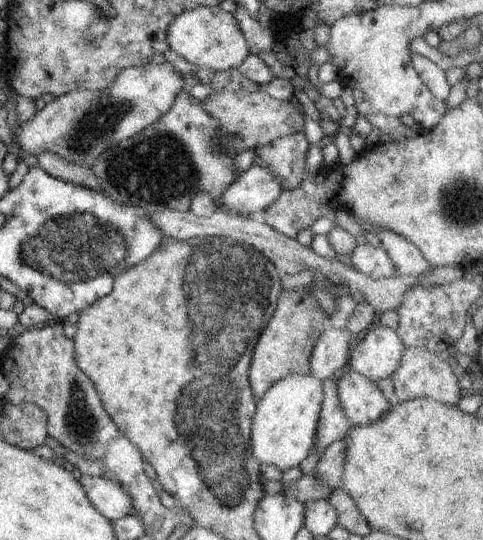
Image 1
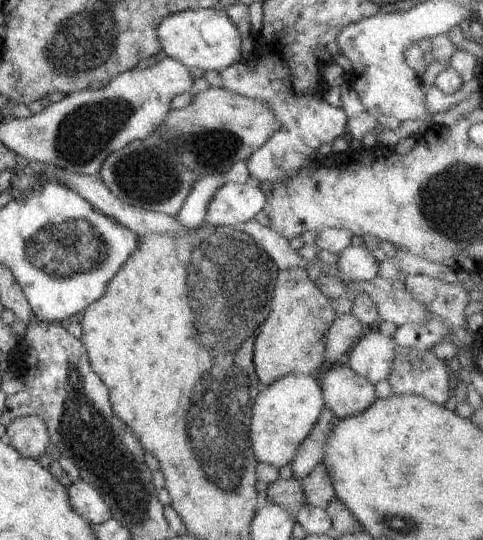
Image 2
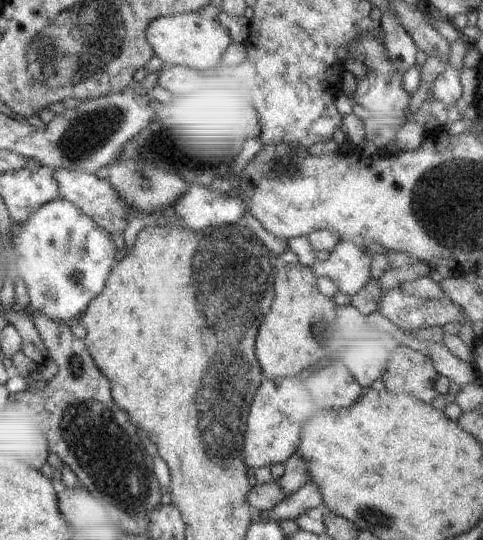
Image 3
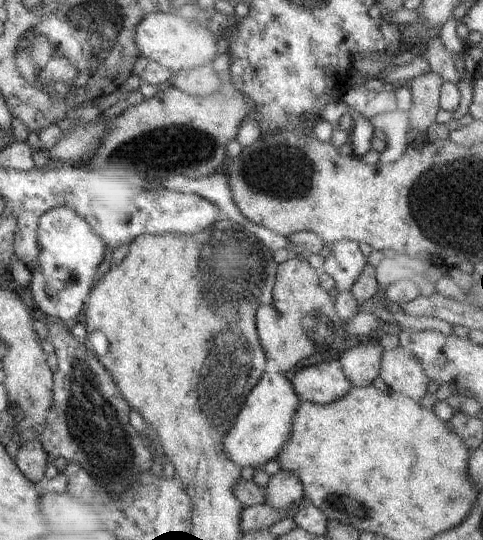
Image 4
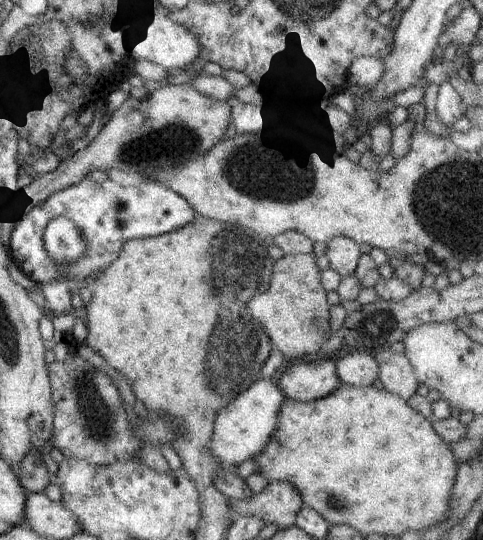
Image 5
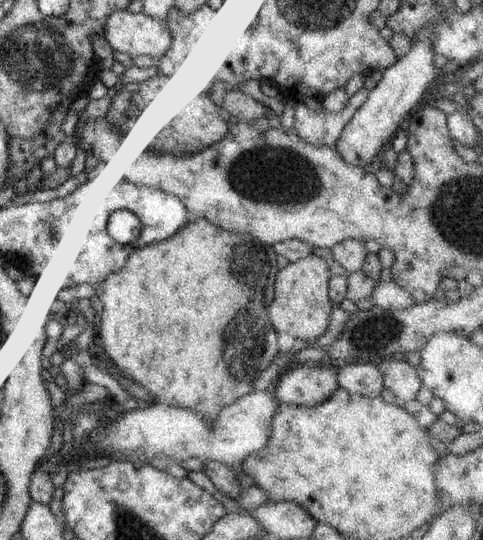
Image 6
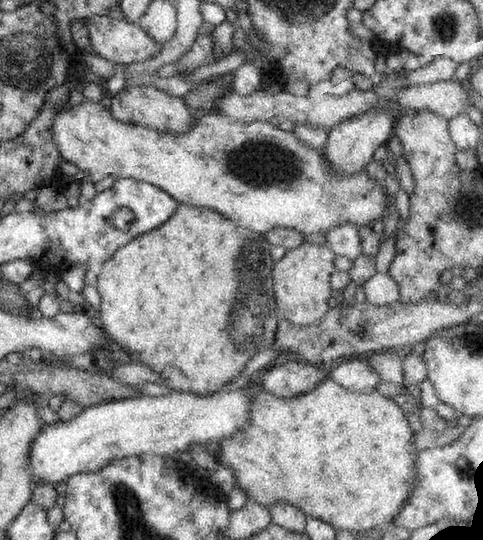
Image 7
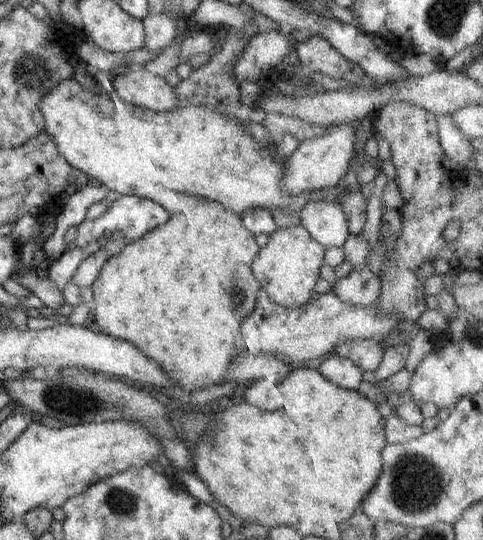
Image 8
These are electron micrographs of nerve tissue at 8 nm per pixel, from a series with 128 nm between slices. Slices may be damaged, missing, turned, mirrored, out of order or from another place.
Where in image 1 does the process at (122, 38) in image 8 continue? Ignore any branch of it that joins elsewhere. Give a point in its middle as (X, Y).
(207, 37)

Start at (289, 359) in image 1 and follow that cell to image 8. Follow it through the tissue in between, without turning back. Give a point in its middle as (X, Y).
(287, 267)

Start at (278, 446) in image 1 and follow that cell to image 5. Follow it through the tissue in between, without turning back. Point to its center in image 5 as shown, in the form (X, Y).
(243, 427)

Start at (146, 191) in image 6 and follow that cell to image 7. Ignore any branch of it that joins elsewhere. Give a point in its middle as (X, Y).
(55, 242)

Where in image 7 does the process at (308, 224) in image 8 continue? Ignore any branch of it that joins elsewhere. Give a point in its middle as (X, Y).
(343, 241)

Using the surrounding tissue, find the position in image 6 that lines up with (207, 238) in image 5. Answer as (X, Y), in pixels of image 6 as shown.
(217, 245)

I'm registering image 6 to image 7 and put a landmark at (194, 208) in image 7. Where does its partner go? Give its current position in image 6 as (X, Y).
(195, 217)

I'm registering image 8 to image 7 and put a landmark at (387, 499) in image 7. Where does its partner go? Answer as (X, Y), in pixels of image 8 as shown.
(373, 490)

